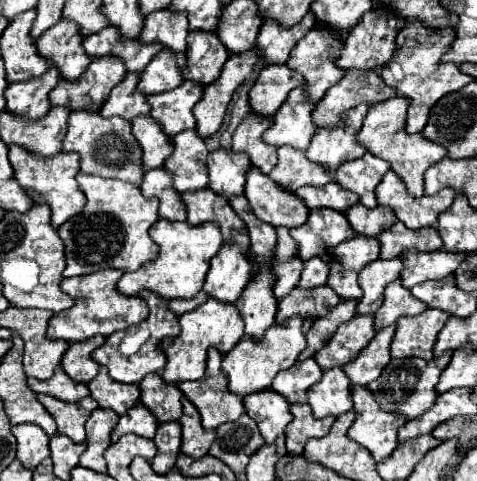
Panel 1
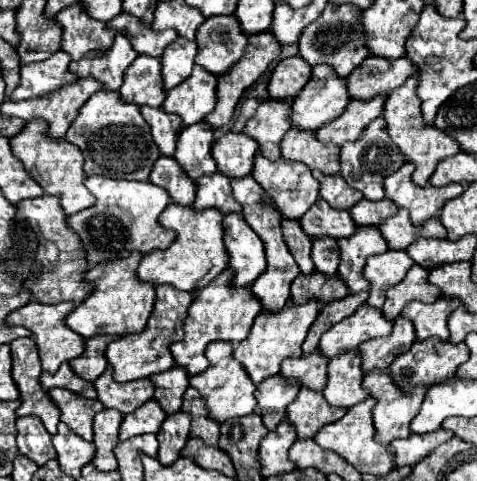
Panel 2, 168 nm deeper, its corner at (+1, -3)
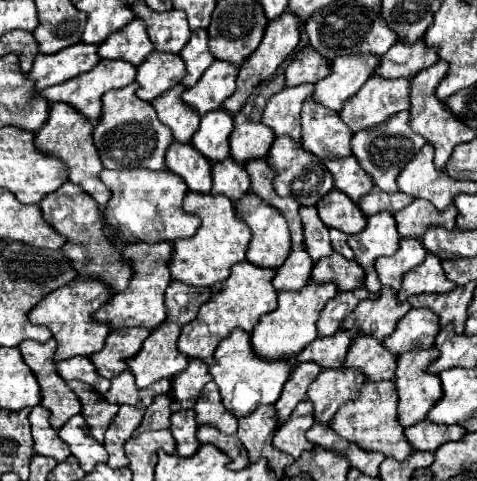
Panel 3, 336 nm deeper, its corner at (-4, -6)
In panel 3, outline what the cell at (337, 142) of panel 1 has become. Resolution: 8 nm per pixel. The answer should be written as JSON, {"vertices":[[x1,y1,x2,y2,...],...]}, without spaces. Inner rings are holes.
{"vertices":[[373,76,341,108,339,116,353,134,383,124,389,116,407,110,407,88,409,80,379,80]]}

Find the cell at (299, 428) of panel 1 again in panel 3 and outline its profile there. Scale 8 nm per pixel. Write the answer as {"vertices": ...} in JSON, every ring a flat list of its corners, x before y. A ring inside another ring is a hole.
{"vertices":[[321,370,315,382,307,390,307,400,313,404,315,422,331,424,337,410,355,400,363,386,363,374,351,370]]}

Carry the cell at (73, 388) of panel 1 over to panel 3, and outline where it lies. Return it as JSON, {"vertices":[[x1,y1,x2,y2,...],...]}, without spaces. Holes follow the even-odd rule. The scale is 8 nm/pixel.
{"vertices":[[75,356,71,360,61,360,57,362,57,374,69,382,69,380,81,380,85,384,89,384,95,392,99,392,101,396,107,392,109,388,109,380,101,378,97,372,95,372,95,366,91,364,89,358,83,358,83,356]]}

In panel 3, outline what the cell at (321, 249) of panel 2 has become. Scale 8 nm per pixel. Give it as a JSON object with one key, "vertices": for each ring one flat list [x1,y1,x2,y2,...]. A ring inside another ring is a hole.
{"vertices":[[329,230,329,234,331,234,331,248,333,248,335,252,343,254,347,260,353,260,355,254,351,252,351,248,349,248,349,244,347,244,347,234,337,232,337,230]]}

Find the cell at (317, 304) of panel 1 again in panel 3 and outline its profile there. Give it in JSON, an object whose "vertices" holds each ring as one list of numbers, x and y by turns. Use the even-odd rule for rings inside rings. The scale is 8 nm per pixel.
{"vertices":[[333,254,333,256,319,260,313,266,311,282,313,284,333,282,337,286,337,290,349,292,353,288,363,286,363,276,365,276,365,272,355,260,347,260,339,254]]}

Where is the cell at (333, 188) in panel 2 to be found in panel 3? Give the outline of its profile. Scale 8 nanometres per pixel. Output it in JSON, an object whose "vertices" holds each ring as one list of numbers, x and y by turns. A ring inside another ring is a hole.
{"vertices":[[349,156,347,160,329,160,325,166,333,174,335,188,345,192,353,202,359,202,359,198,371,192,371,178,359,168,353,156]]}

